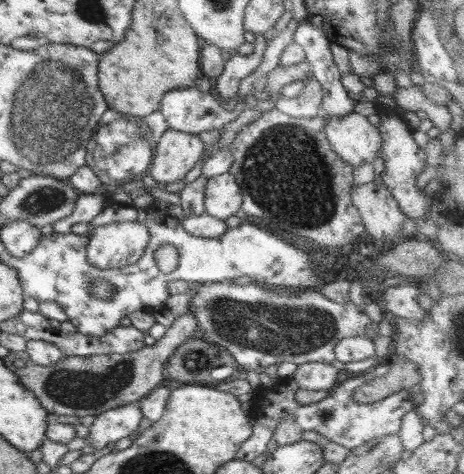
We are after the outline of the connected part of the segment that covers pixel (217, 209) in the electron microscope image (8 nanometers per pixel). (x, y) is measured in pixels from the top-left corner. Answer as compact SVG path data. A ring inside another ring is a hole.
M228 173L208 179L204 191L206 212L217 219L224 220L235 216L241 210L241 188L235 177Z

